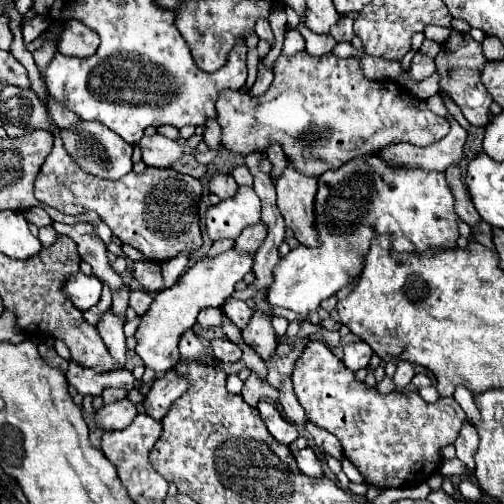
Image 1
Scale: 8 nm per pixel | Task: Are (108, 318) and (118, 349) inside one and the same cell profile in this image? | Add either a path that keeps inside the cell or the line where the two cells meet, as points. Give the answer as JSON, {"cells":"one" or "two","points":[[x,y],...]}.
{"cells":"one","points":[[116,334]]}

